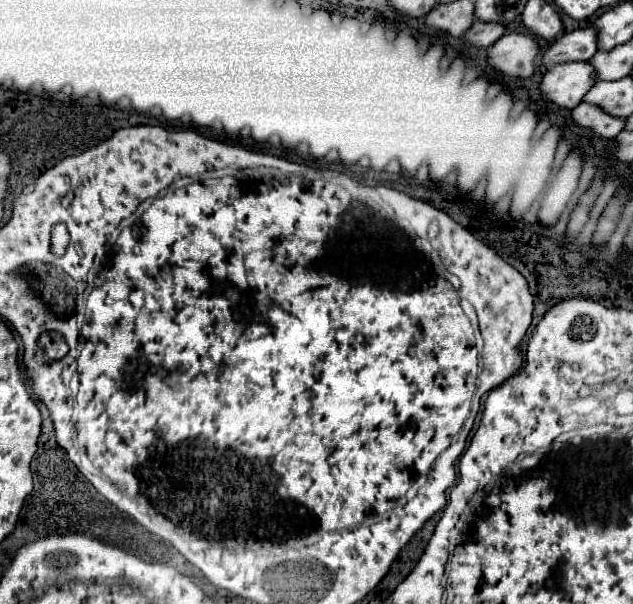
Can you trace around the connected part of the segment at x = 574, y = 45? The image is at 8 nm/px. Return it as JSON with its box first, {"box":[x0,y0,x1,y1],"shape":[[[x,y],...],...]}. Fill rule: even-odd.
{"box":[542,27,598,67],"shape":[[[586,27],[576,29],[572,33],[564,33],[556,39],[554,45],[548,47],[548,51],[542,57],[542,63],[546,67],[568,63],[568,61],[590,61],[594,53],[598,51],[598,29]]]}

